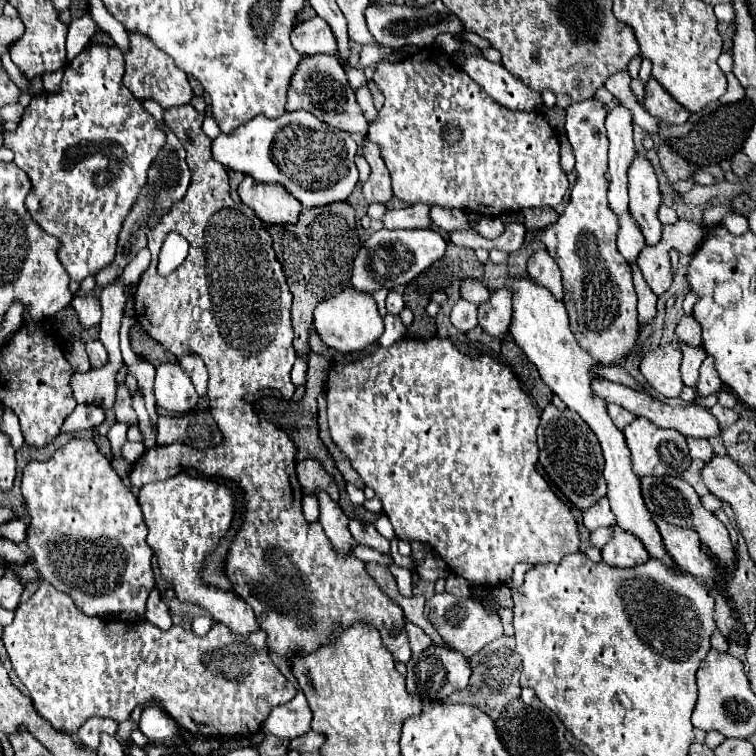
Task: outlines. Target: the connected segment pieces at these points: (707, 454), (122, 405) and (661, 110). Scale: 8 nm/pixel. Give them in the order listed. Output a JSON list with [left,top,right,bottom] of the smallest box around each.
[[687,439,713,461],[115,385,137,425],[643,77,689,125]]

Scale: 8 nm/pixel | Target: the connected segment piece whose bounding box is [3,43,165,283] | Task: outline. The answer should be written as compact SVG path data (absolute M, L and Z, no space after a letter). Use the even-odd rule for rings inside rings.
M89 43L63 73L57 93L39 93L31 99L17 131L3 131L3 143L15 153L15 165L33 181L33 193L25 203L33 221L49 235L61 239L59 261L67 269L71 281L81 283L89 275L97 275L115 259L117 235L123 219L129 215L139 191L147 185L147 171L163 149L165 135L157 129L157 121L141 107L139 99L123 85L125 59L119 47Z

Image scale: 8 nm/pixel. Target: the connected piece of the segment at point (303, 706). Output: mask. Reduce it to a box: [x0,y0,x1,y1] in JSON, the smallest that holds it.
[261,691,311,739]

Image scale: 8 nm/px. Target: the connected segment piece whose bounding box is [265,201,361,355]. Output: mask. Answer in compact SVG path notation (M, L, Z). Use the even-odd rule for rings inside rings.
M337 201L323 207L303 209L299 221L285 225L265 225L273 239L273 249L287 275L289 289L293 293L291 321L295 331L295 351L301 355L309 353L307 335L313 325L313 309L319 301L337 295L339 291L351 287L351 263L359 255L361 239L357 233L355 209L349 201Z

